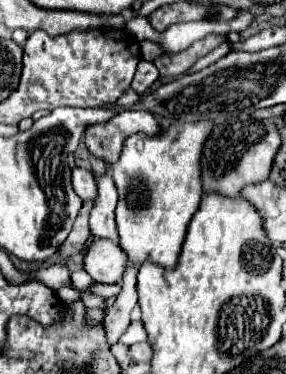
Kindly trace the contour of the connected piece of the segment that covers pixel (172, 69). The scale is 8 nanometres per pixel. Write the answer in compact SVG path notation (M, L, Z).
M210 33L200 41L194 41L188 49L180 51L180 53L164 53L160 57L154 59L154 65L160 69L162 77L180 77L182 73L186 73L200 57L208 55L212 49L216 49L218 45L222 45L224 41L228 41L228 35L216 35Z

